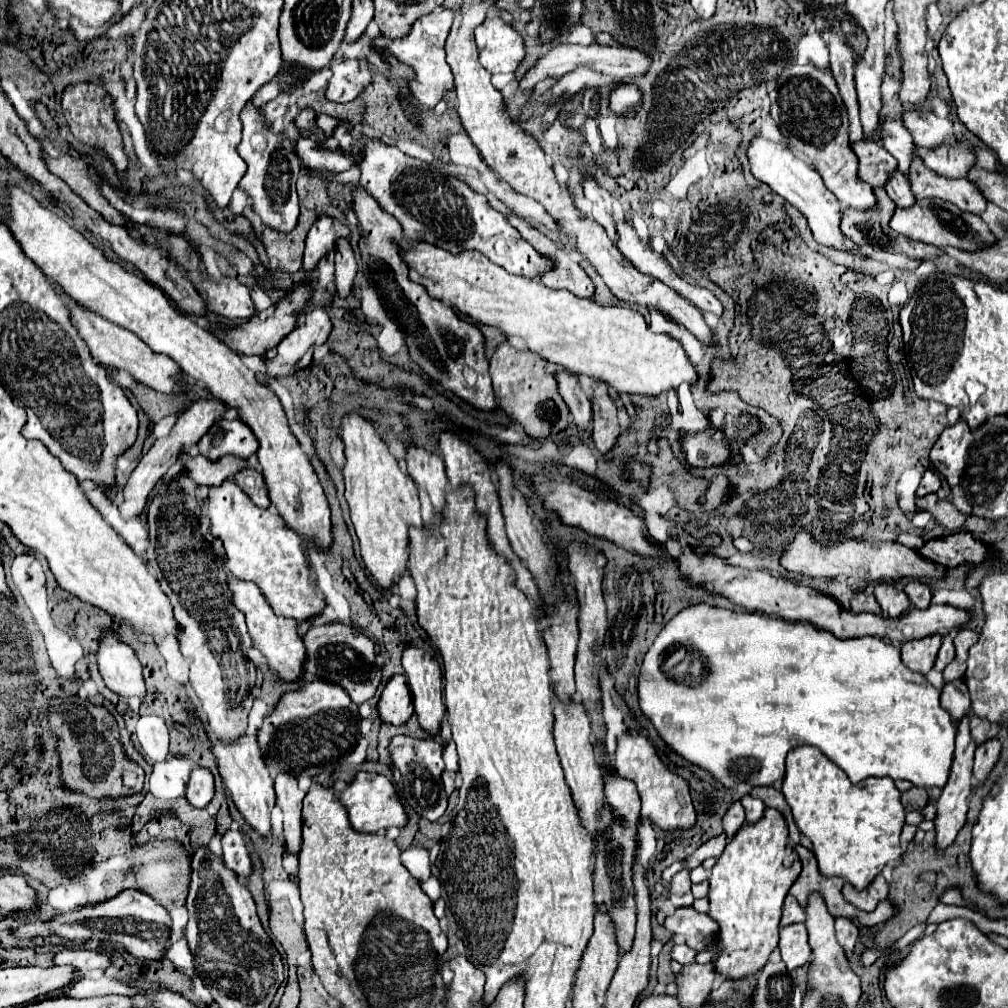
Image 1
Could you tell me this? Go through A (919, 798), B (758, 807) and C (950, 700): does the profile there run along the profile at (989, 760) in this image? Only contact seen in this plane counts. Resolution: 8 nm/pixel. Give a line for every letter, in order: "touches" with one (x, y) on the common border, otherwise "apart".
A: apart
B: apart
C: apart

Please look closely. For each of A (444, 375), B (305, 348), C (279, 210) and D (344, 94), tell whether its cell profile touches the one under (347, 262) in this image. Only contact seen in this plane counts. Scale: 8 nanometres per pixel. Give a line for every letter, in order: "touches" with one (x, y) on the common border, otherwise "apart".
A: touches (358, 265)
B: apart
C: apart
D: apart

